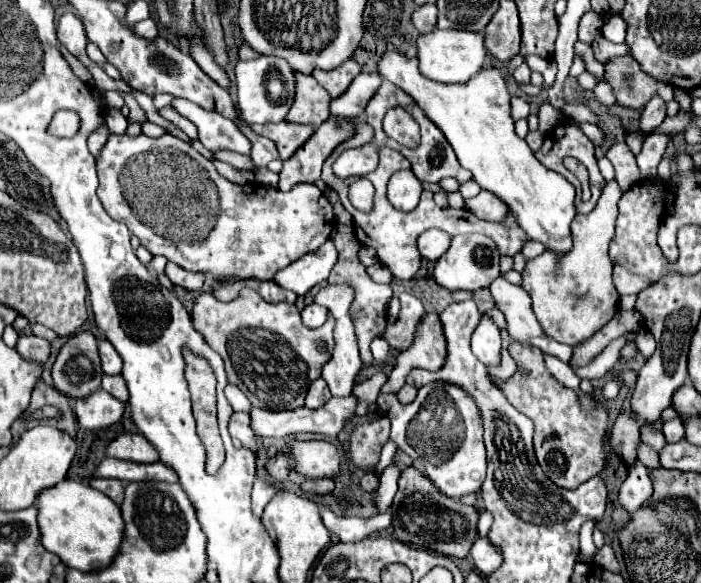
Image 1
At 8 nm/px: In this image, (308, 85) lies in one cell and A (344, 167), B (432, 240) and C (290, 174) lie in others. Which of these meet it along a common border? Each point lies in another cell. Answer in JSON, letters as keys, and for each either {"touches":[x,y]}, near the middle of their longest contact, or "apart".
{"A":"apart","B":"apart","C":{"touches":[322,123]}}

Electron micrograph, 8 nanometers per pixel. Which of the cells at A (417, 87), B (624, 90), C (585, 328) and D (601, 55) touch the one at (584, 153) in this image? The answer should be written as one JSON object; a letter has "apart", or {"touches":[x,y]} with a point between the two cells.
{"A":{"touches":[562,176]},"B":"apart","C":{"touches":[596,202]},"D":"apart"}

